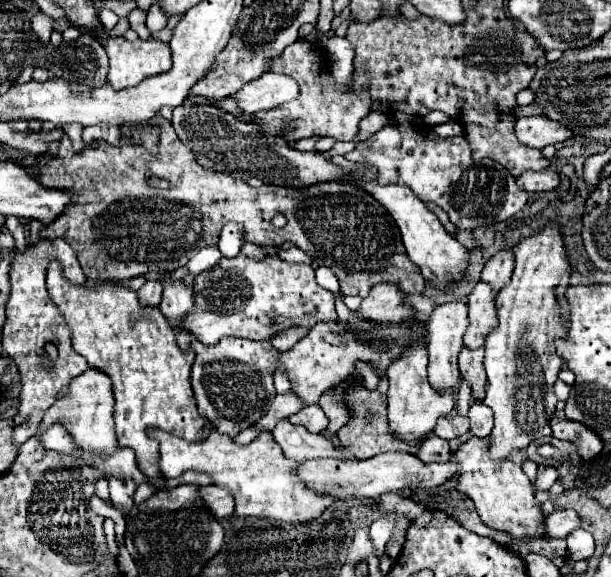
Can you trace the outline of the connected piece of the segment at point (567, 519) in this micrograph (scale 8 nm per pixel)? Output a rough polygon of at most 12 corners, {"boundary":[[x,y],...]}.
{"boundary":[[555,510],[543,520],[545,538],[567,538],[579,528],[575,510]]}

